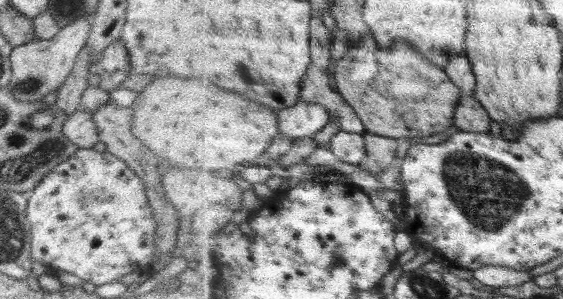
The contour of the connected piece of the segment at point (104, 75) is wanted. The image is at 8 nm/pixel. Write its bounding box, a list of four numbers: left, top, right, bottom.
[88,39,131,92]

